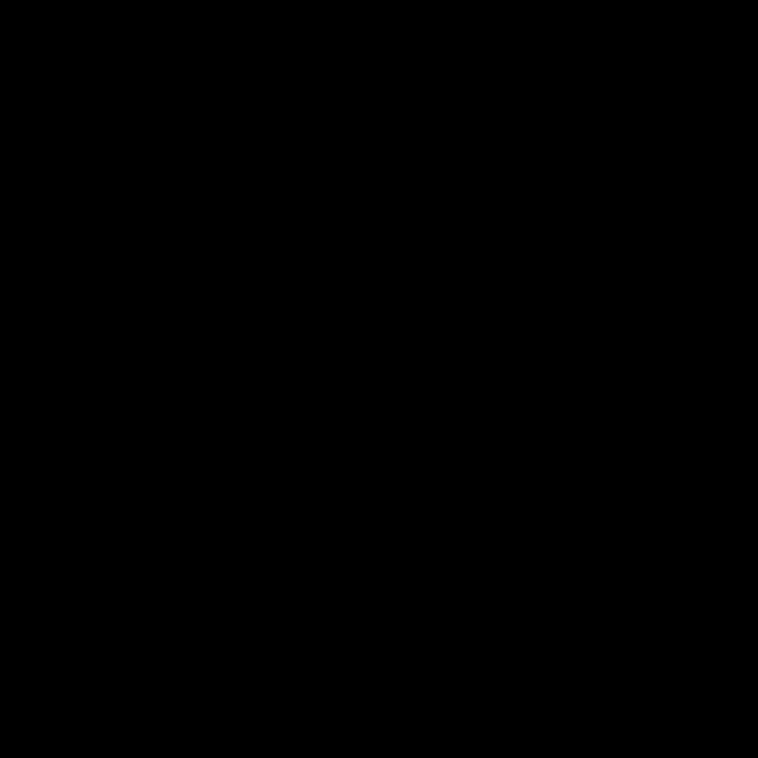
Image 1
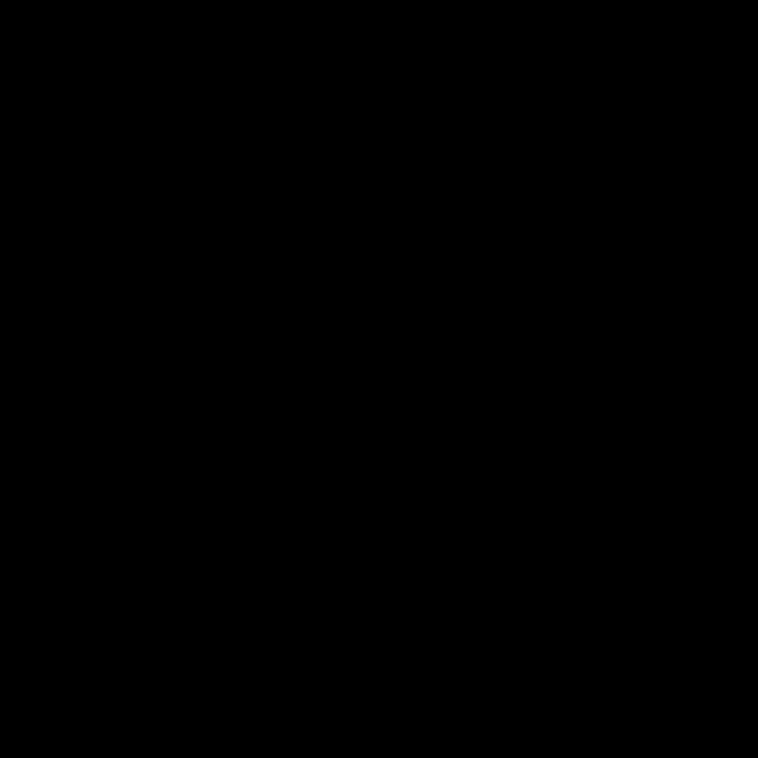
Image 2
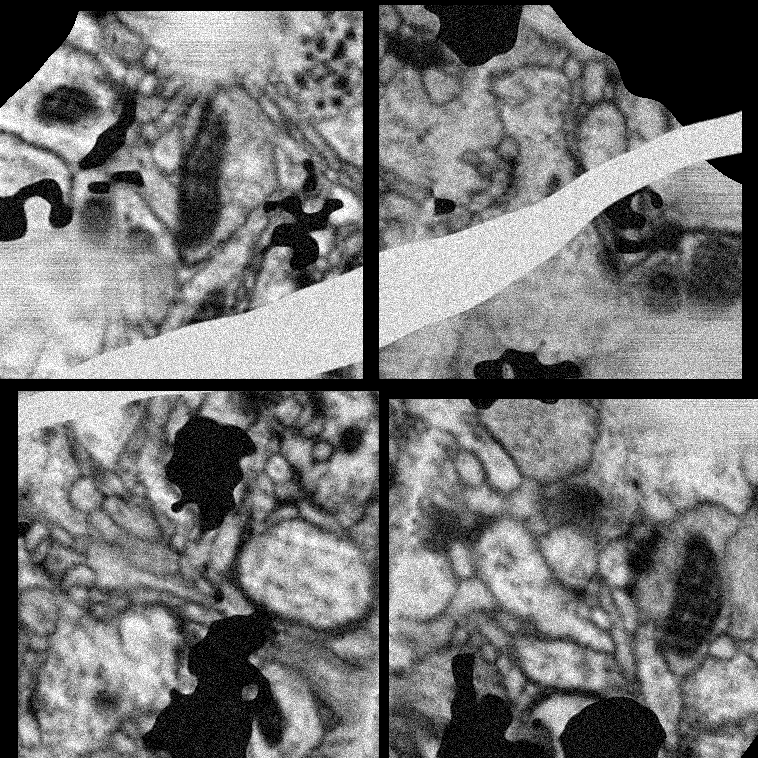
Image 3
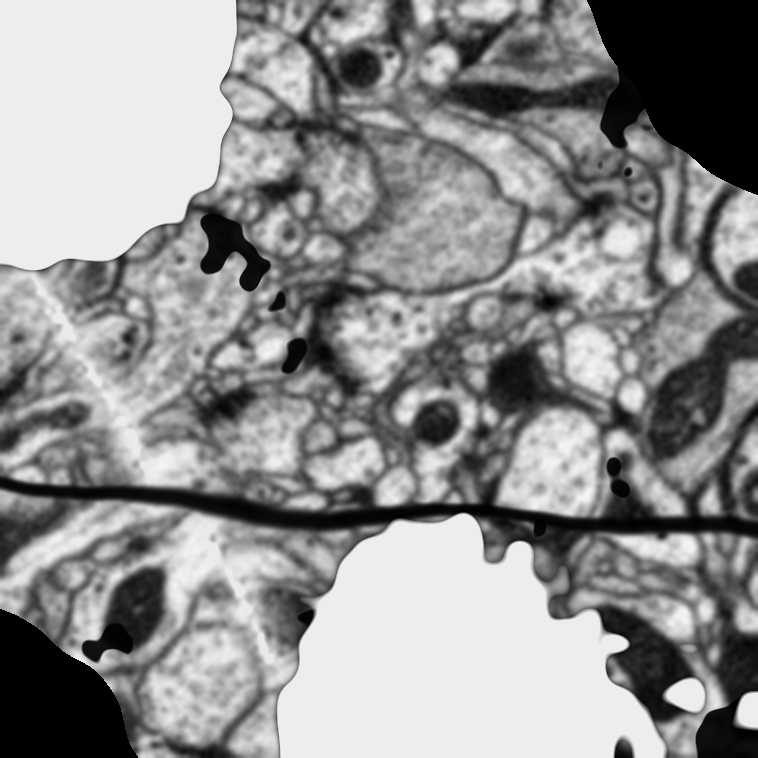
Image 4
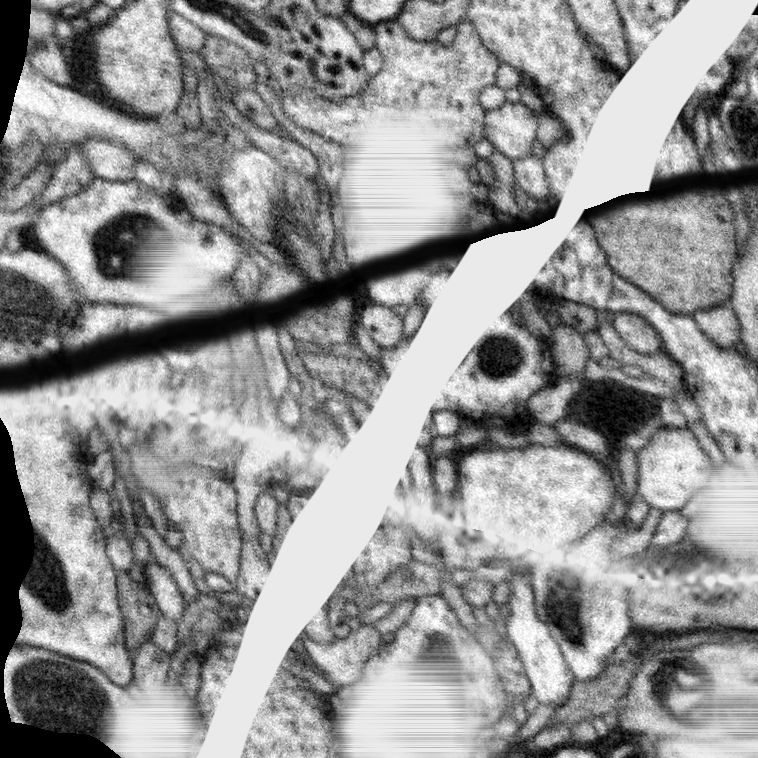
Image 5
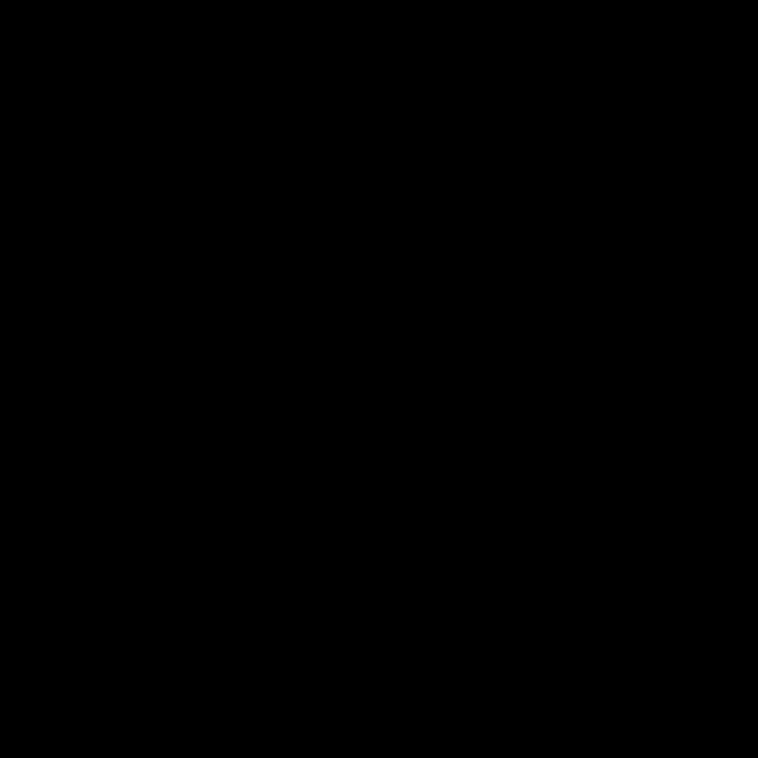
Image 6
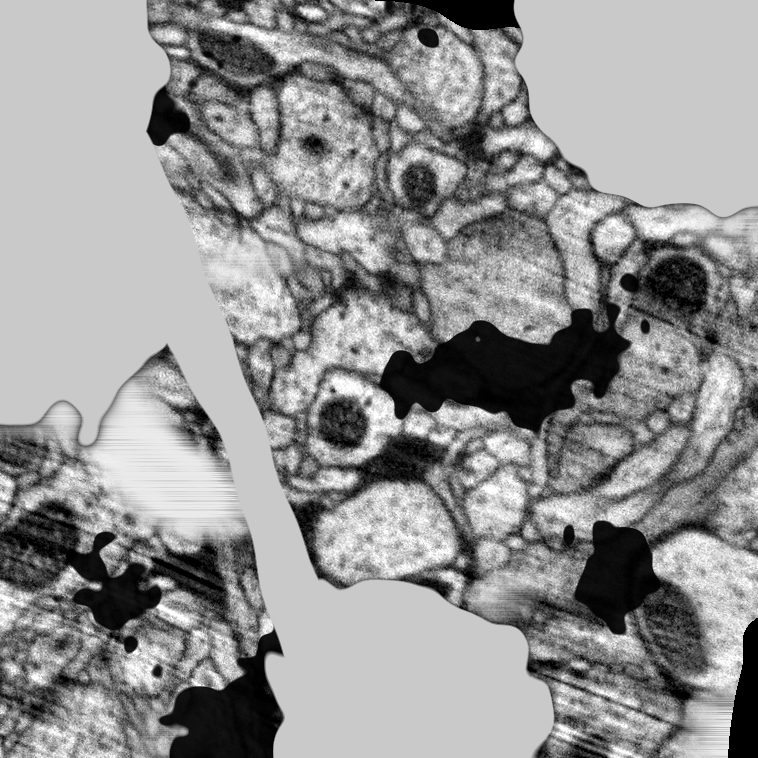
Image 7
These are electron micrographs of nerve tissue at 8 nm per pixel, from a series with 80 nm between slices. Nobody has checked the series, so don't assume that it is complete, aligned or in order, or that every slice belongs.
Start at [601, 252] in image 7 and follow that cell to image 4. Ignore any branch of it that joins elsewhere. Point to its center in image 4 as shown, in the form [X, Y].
[438, 66]

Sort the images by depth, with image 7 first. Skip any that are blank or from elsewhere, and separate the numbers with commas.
7, 4, 5, 3

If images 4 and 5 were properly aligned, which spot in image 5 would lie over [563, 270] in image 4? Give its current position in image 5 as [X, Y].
[728, 379]

